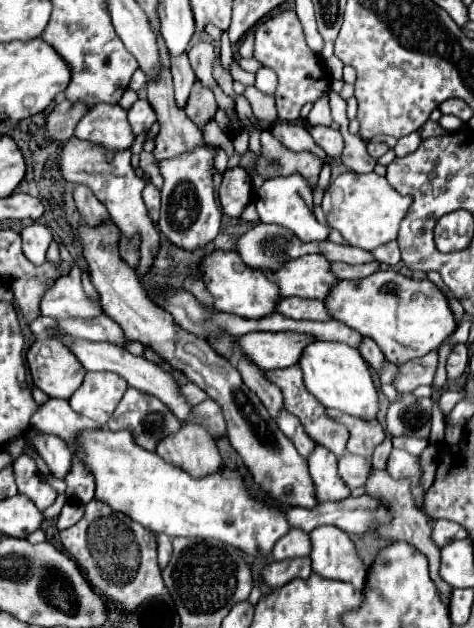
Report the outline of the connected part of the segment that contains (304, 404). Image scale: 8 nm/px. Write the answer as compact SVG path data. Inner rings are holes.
M293 365L293 367L289 367L289 369L267 371L267 377L269 377L269 381L273 381L273 383L283 391L283 407L285 407L289 413L293 413L295 417L299 417L301 425L305 427L305 431L309 433L309 437L311 437L313 441L321 443L323 447L327 447L329 451L333 451L337 457L339 457L341 453L345 453L345 443L347 443L347 439L349 439L347 429L345 429L341 423L337 423L337 421L325 417L325 407L323 407L315 397L311 397L311 393L307 391L307 387L305 387L305 383L303 383L303 377L301 377L299 365Z

